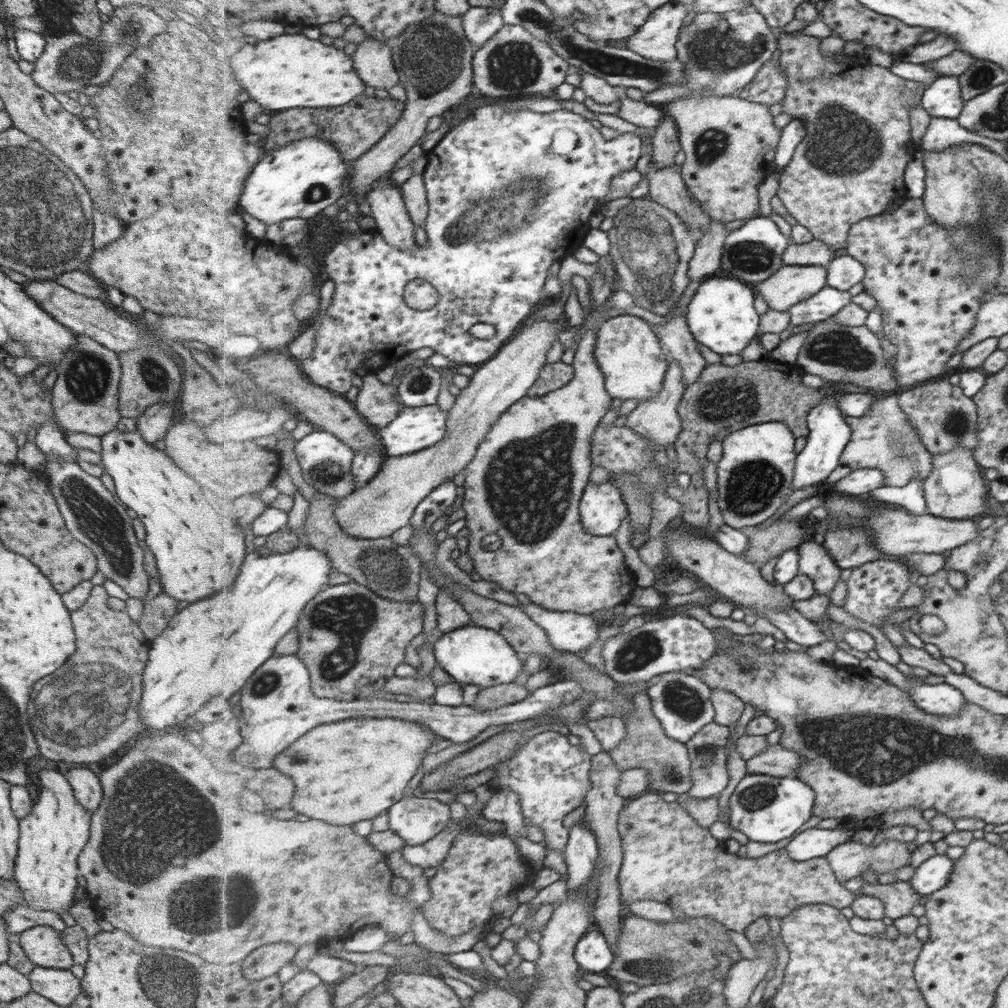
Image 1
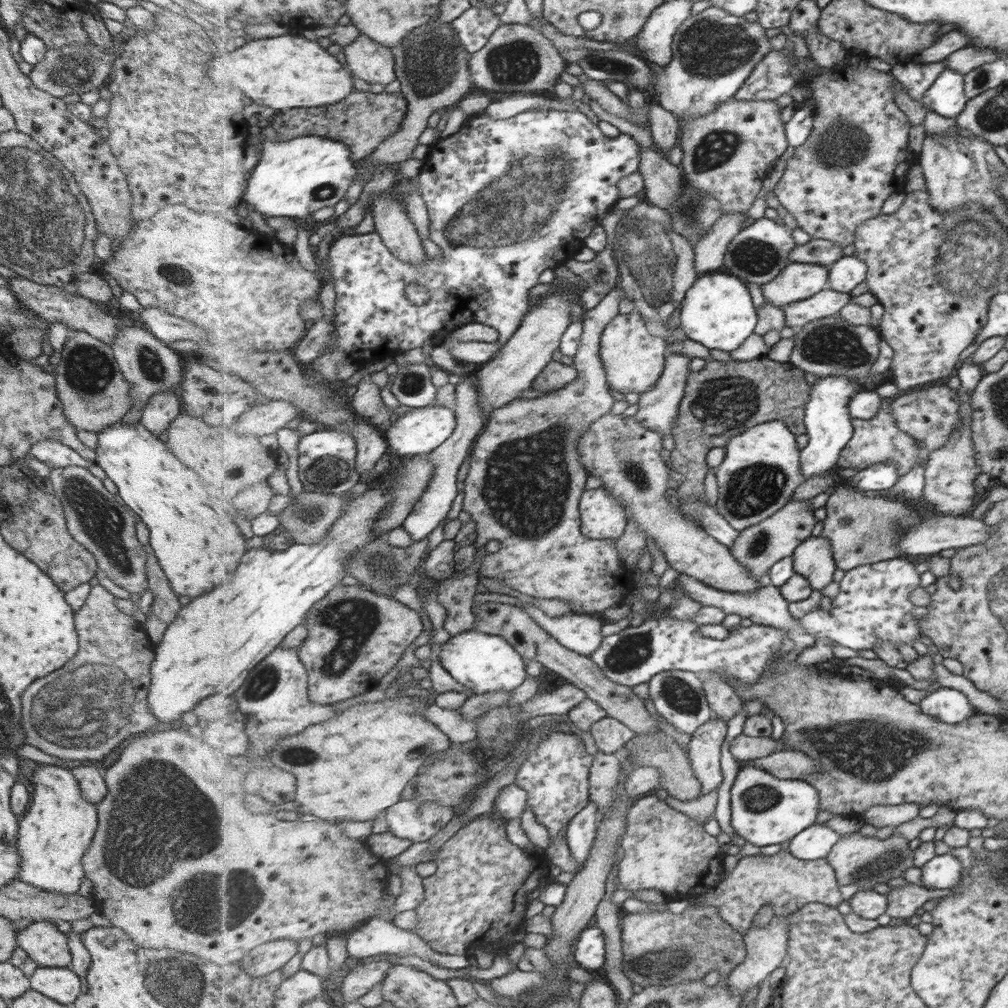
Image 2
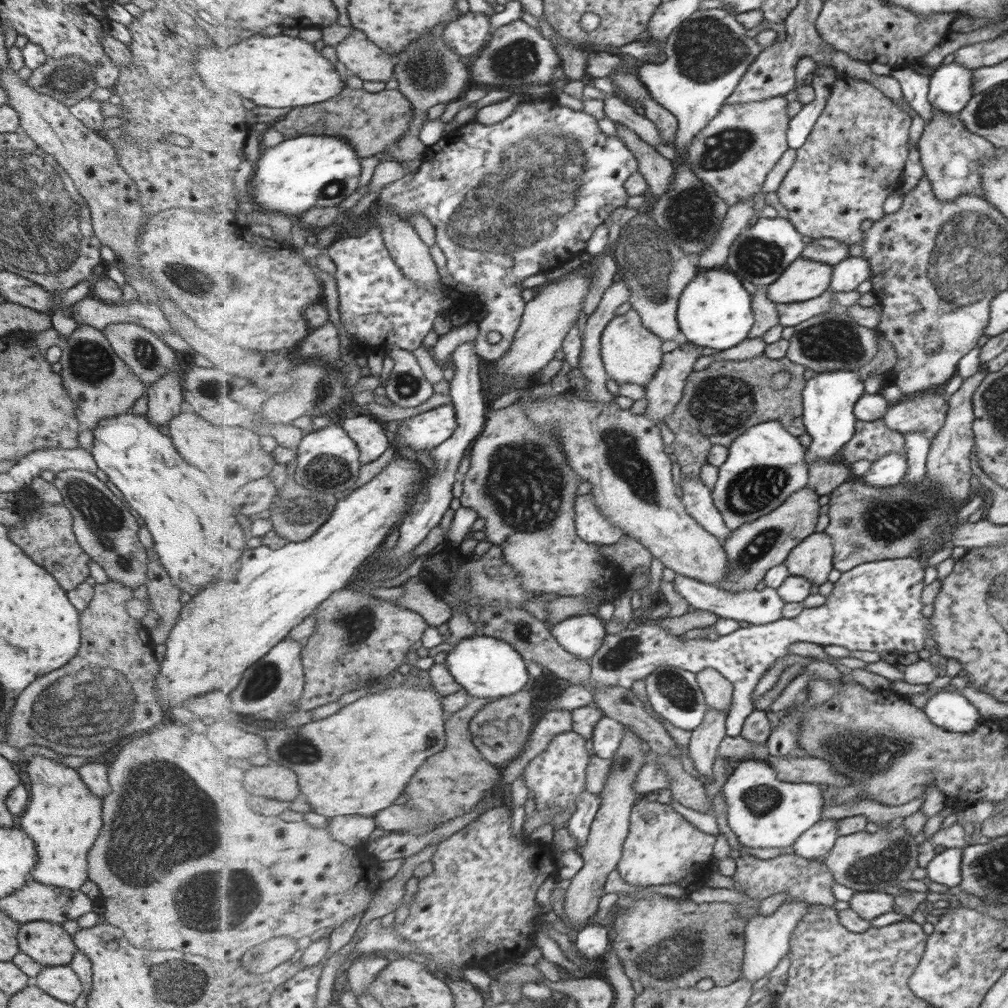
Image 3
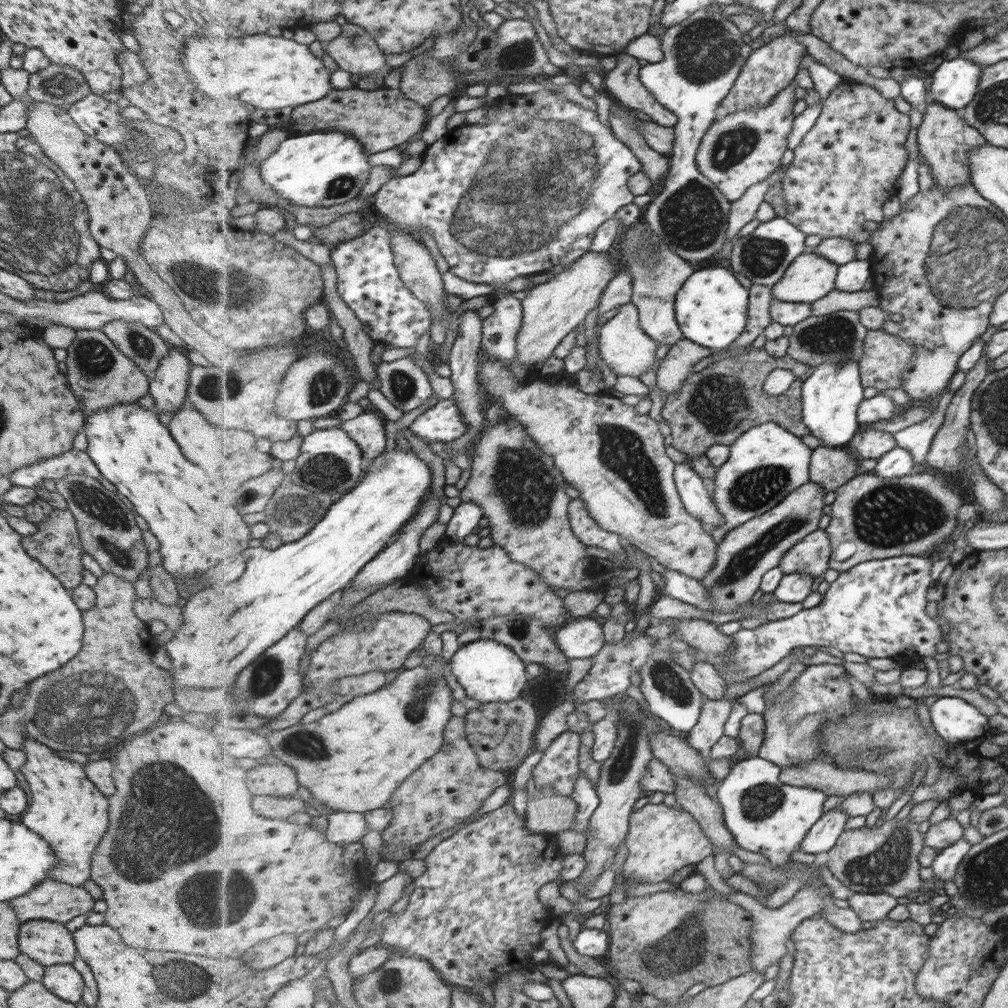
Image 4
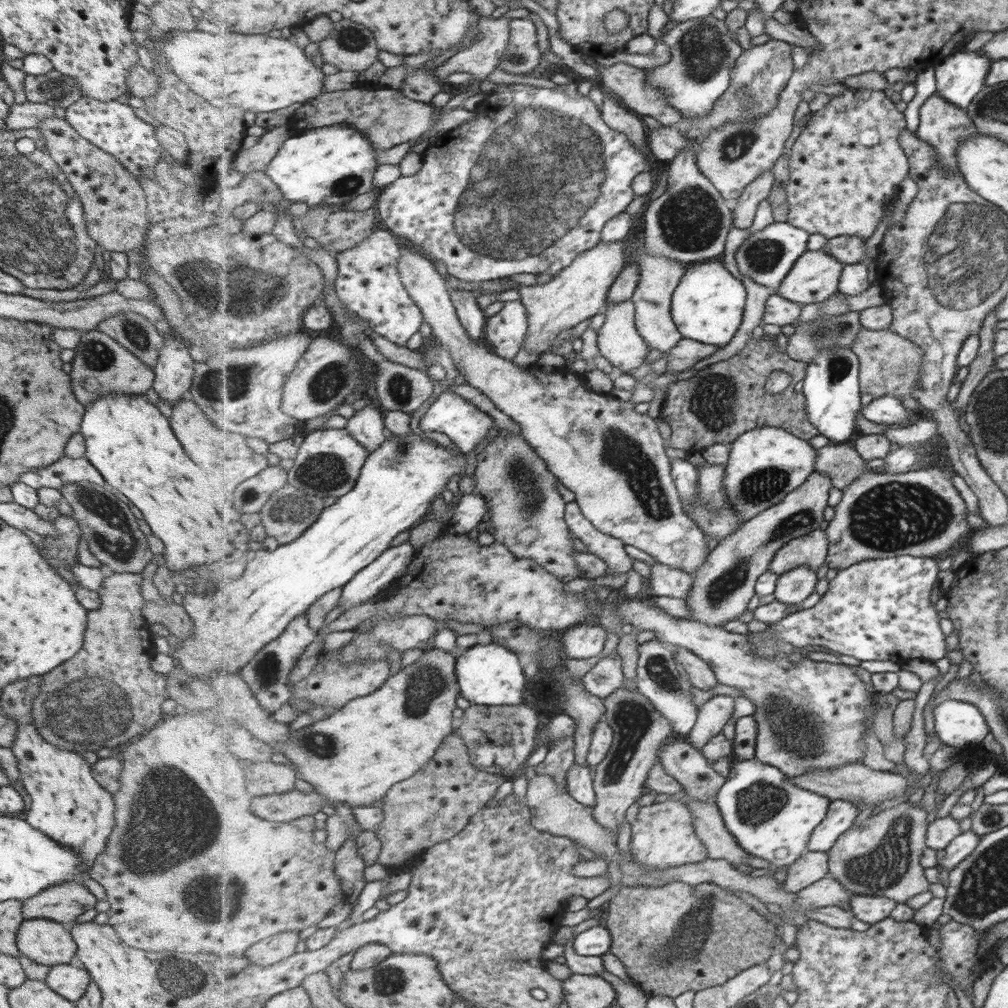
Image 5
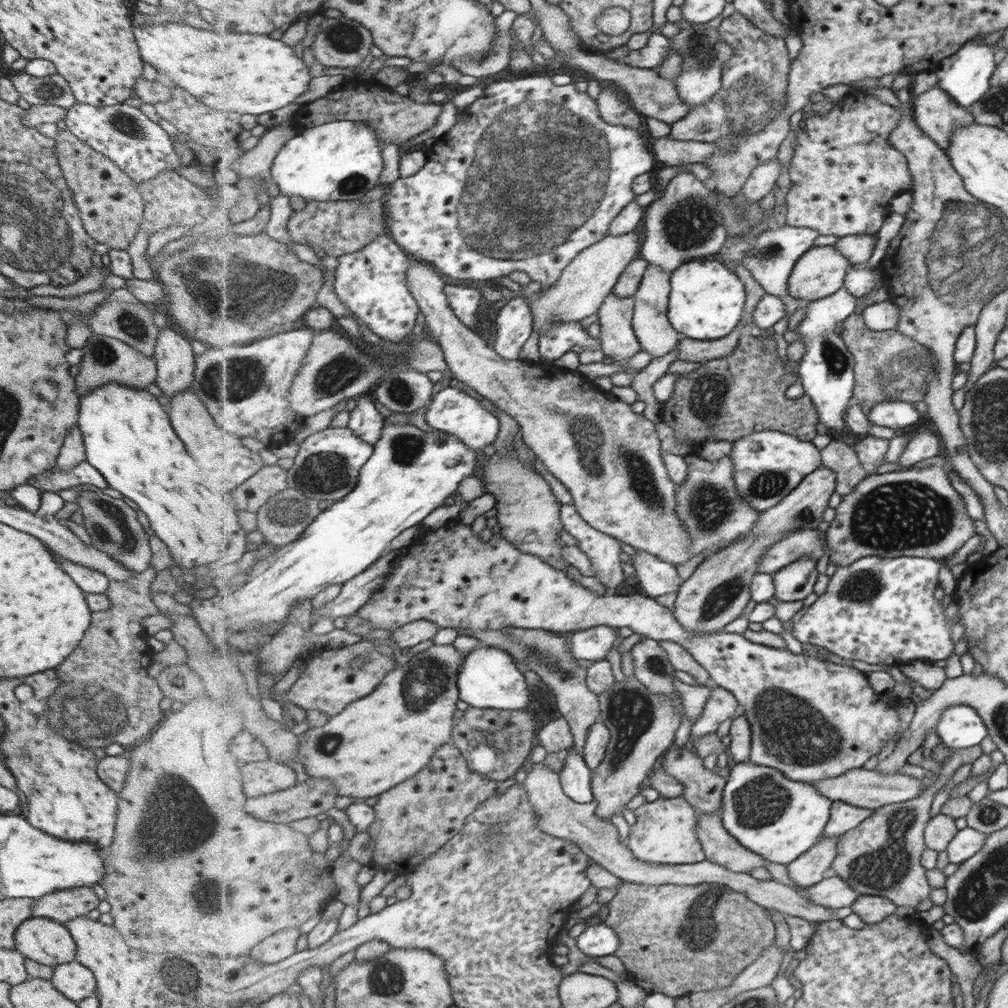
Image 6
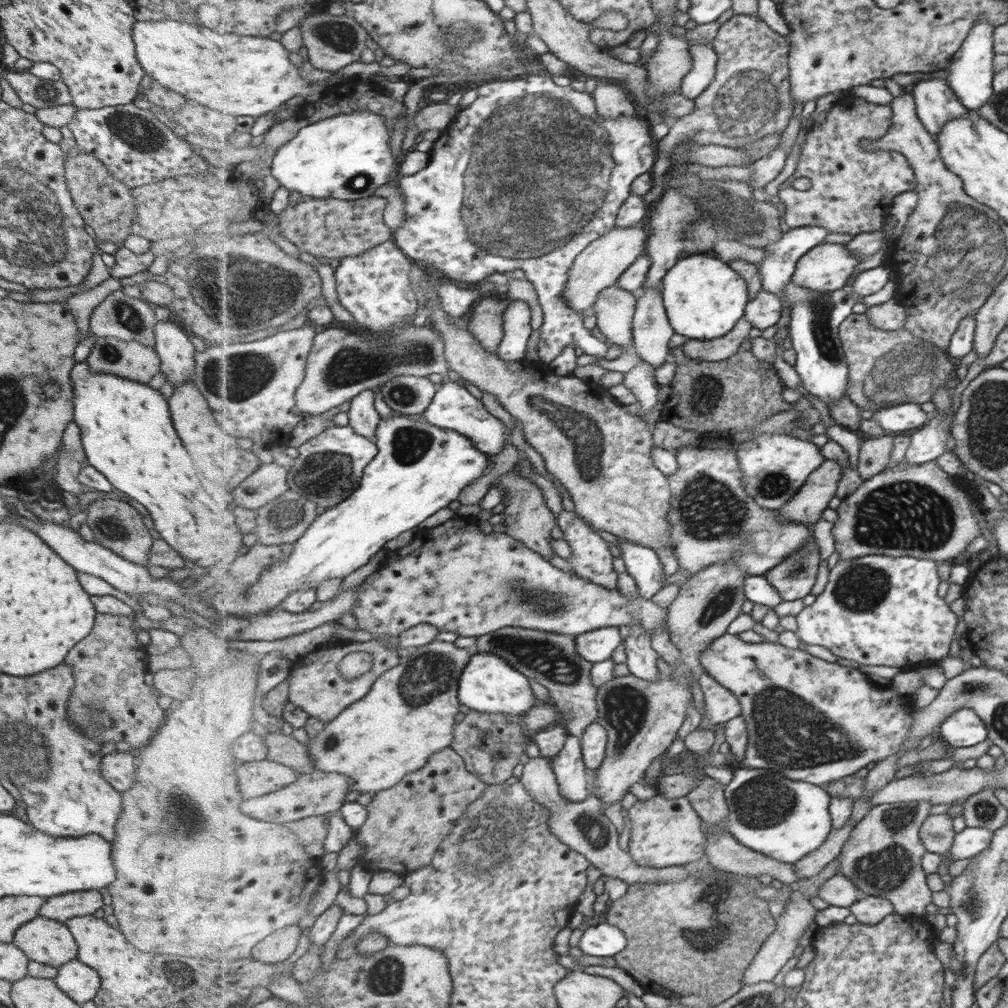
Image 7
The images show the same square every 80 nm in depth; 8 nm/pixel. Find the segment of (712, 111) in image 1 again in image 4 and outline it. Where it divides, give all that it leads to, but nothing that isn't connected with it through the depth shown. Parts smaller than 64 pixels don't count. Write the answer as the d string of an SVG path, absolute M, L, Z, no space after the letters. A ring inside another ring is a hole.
M797 80L782 90L769 106L725 114L713 122L702 138L696 157L699 171L731 202L739 200L751 186L769 178L769 174L781 167L796 122L795 88Z

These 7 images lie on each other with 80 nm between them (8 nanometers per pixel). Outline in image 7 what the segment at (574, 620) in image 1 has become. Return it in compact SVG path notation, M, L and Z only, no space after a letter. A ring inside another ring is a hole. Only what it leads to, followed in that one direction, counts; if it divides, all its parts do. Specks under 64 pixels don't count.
M616 626L577 635L576 641L578 642L579 655L592 663L611 659L613 652L624 642L619 634L619 628Z

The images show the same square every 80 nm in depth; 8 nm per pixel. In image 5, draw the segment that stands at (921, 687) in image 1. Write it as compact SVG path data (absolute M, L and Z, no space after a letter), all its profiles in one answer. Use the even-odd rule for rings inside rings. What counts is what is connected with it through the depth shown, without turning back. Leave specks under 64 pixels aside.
M958 699L944 700L932 710L934 732L940 742L955 748L978 744L987 725L978 707Z

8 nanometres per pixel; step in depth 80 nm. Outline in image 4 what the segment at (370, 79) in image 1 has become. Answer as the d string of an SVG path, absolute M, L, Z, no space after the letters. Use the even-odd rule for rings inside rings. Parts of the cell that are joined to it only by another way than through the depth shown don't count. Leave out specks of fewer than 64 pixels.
M348 22L342 28L339 38L326 43L326 52L341 69L365 78L377 70L385 75L392 70L385 63L385 52L365 28Z

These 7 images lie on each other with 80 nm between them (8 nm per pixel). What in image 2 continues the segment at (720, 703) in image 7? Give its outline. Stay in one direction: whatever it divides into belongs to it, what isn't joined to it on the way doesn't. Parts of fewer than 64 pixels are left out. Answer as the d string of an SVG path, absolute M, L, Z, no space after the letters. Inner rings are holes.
M715 715L692 734L691 741L688 743L692 769L703 785L702 794L709 794L723 782L723 774L719 766L721 766L721 748L725 740L727 740L727 722Z

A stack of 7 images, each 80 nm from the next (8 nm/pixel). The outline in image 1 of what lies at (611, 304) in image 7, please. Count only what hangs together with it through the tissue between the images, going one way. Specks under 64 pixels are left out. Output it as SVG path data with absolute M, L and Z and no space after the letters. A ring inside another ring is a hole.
M617 314L599 329L595 362L606 375L607 392L613 399L645 402L661 394L665 385L670 359L661 338L649 322L633 315Z

